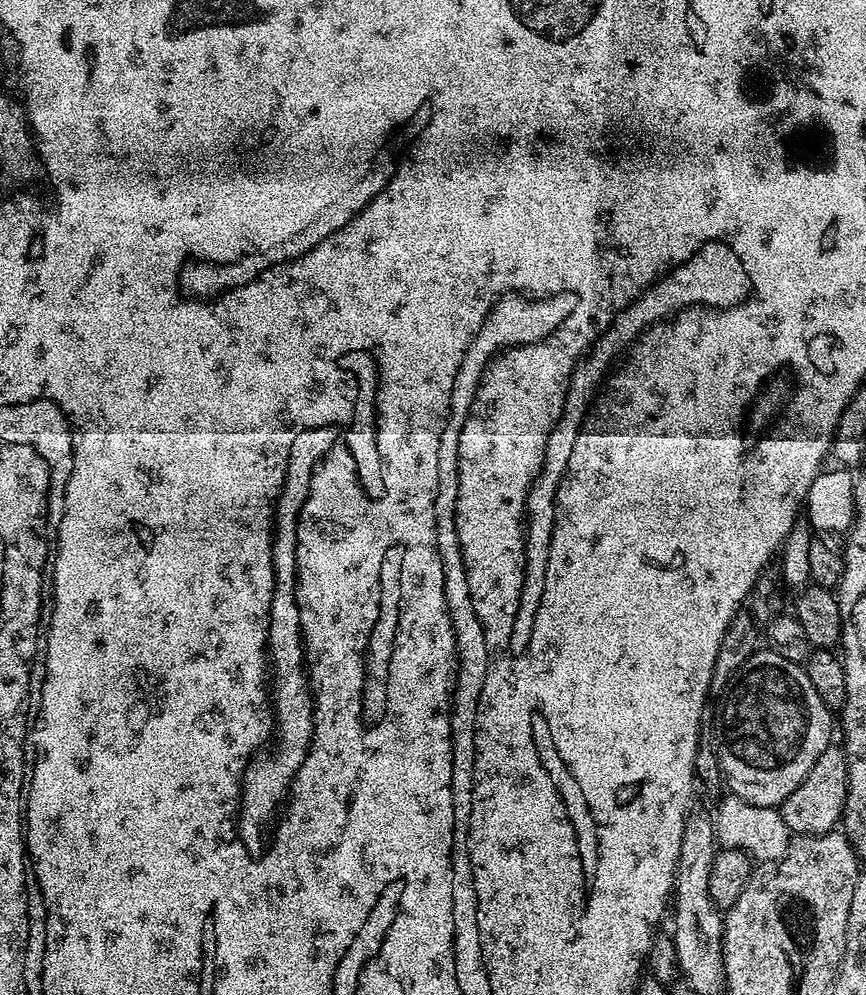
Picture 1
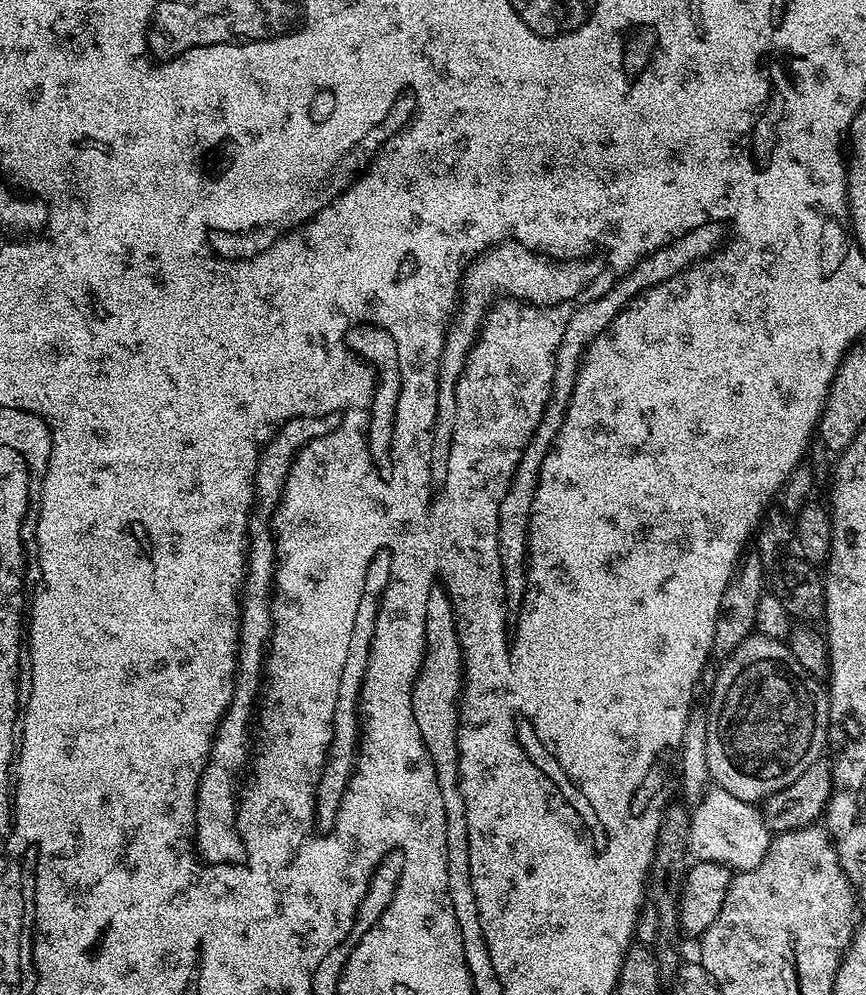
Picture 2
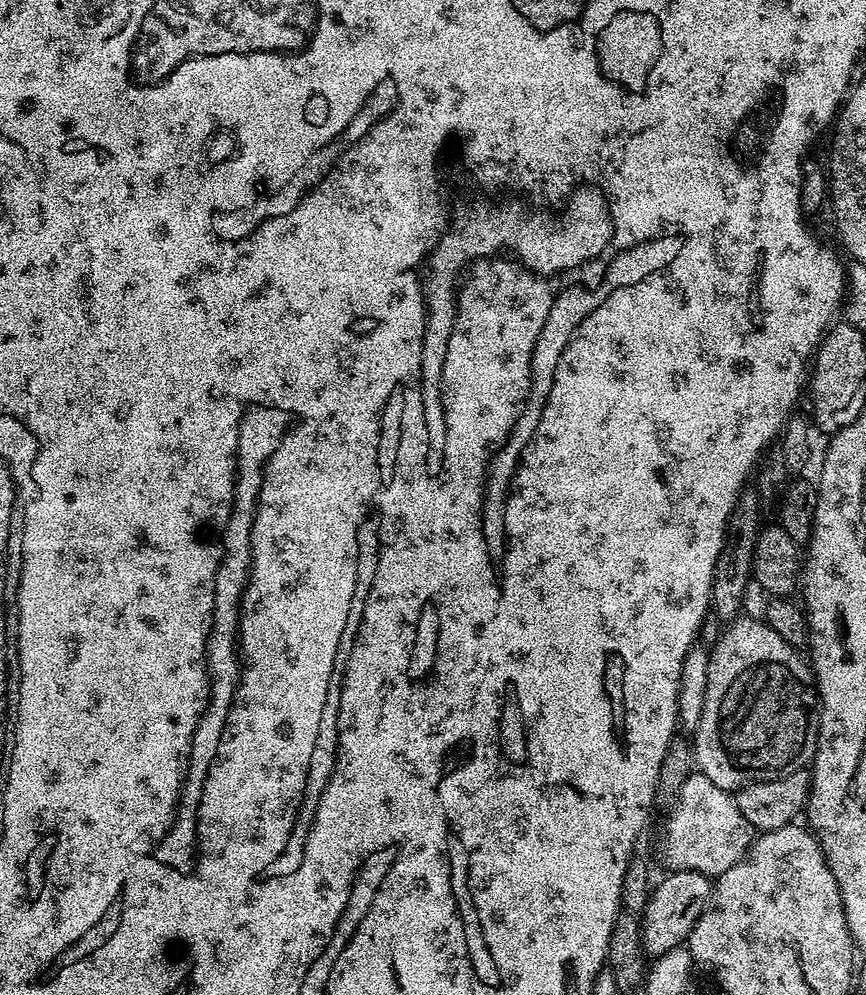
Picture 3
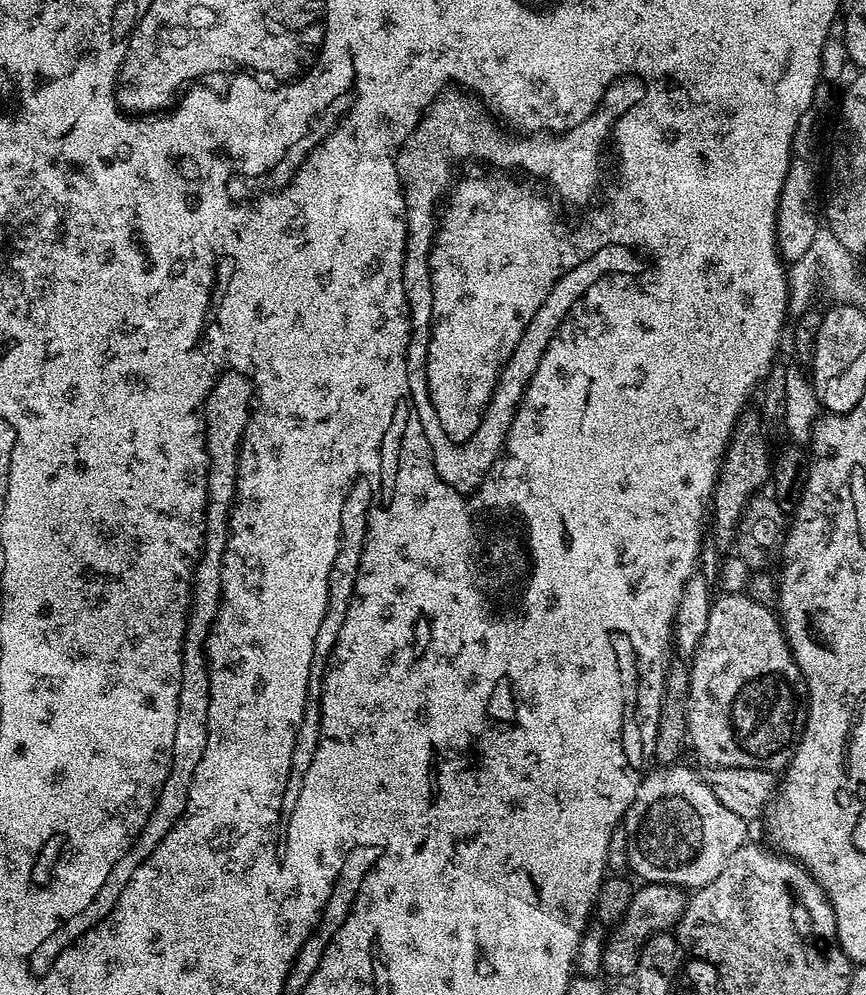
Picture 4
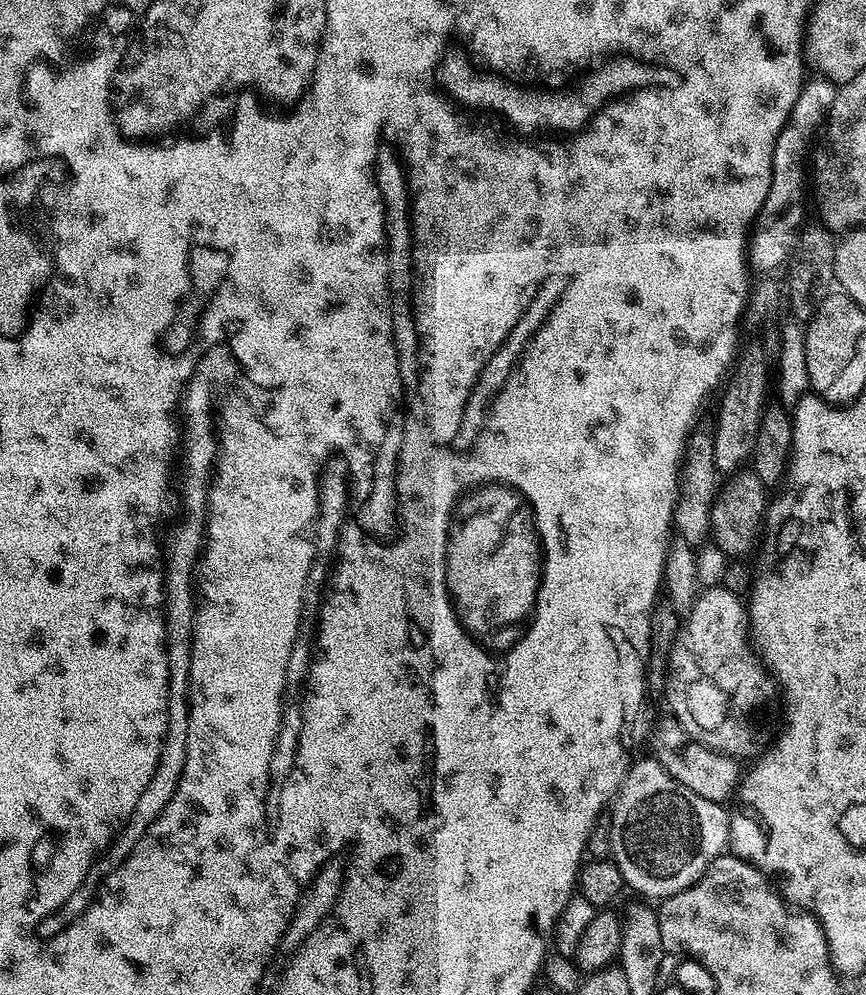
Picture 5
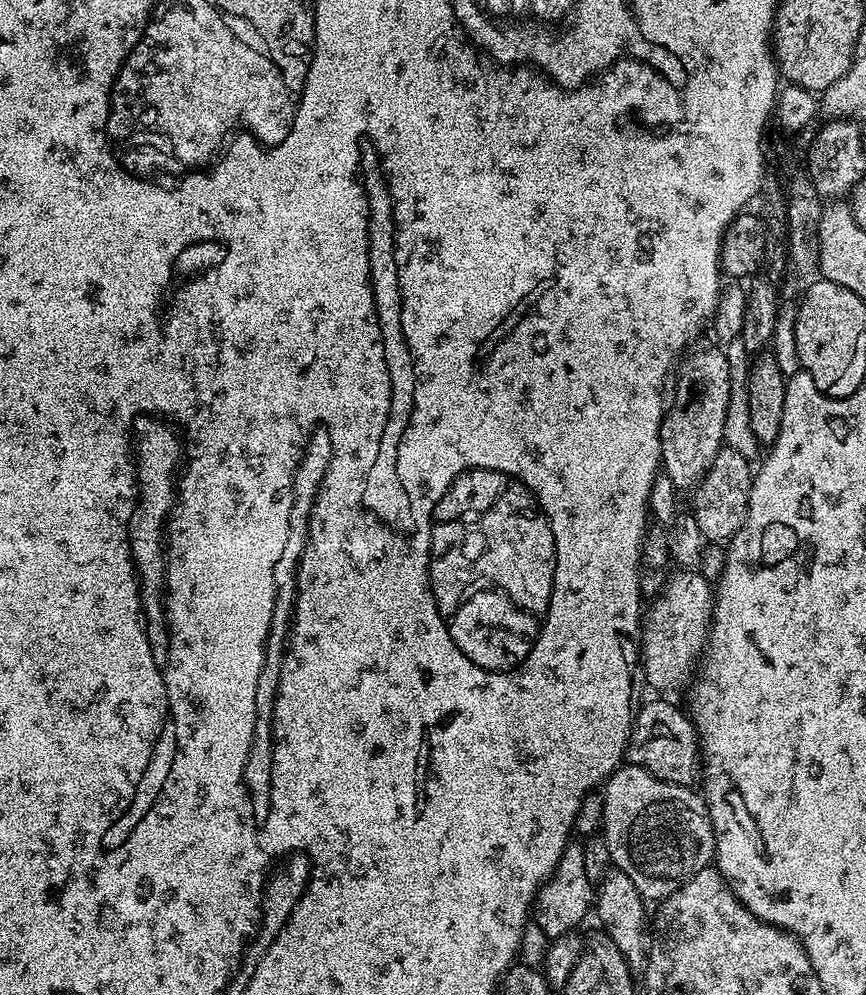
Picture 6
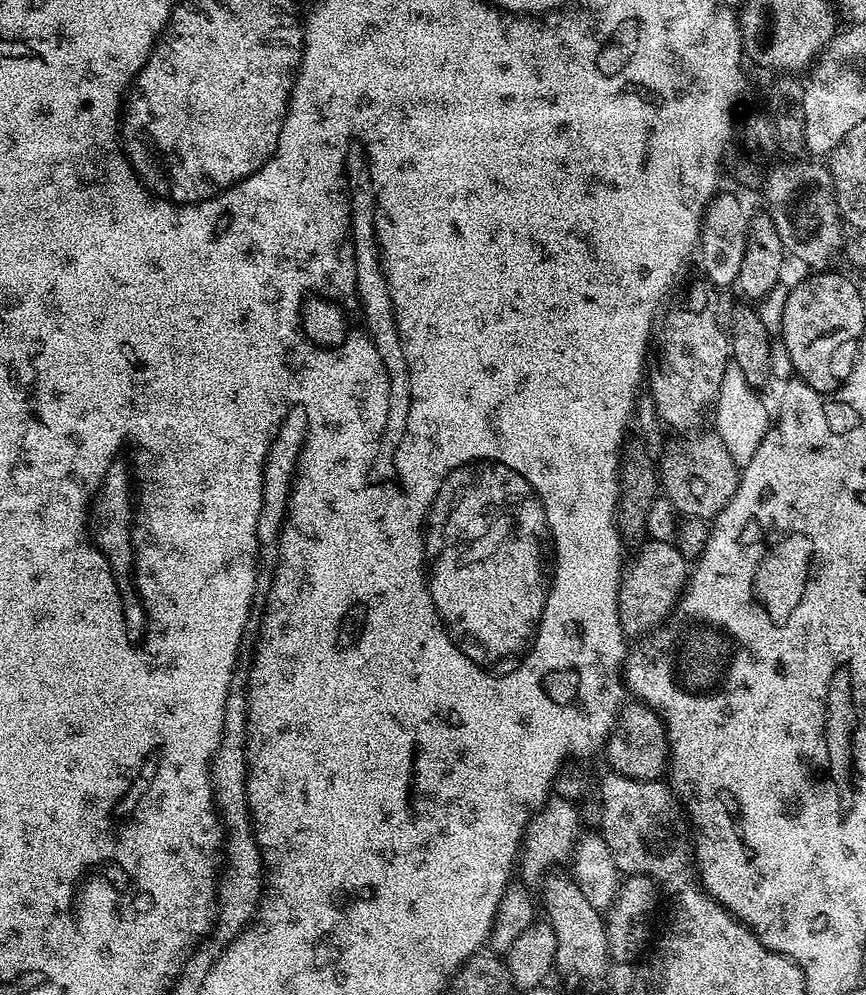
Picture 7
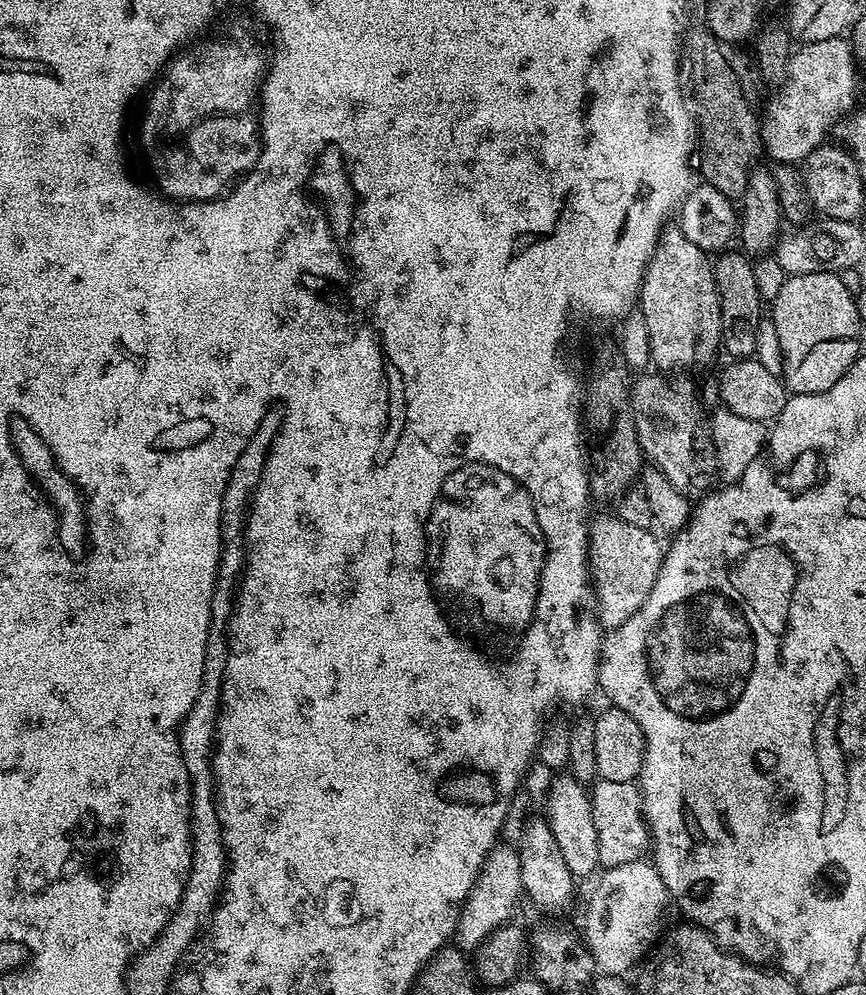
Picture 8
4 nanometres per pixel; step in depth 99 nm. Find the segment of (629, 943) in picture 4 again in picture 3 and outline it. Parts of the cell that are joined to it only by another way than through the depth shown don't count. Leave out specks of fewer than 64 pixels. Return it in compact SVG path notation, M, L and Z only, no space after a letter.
M672 870L648 896L644 915L639 921L643 955L655 958L681 947L694 930L698 918L708 909L714 884L702 872Z

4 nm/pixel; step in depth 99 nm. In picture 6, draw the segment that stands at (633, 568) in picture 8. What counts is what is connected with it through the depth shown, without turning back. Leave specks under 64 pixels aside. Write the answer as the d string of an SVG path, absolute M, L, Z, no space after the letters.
M680 570L677 571L677 576L674 574L667 577L667 584L664 587L663 593L651 601L652 604L647 605L646 611L642 616L642 627L640 630L640 635L638 637L639 643L642 645L642 672L644 668L644 676L648 679L648 684L653 688L653 693L656 694L672 694L668 692L680 692L689 687L693 683L694 673L697 671L698 665L701 663L702 657L706 651L706 645L708 642L708 633L712 627L712 606L714 603L714 588L713 585L704 576L701 576L699 571L696 570Z

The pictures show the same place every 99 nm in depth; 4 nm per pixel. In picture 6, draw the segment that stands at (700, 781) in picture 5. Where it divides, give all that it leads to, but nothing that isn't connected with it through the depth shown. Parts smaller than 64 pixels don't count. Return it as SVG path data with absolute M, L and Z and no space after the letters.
M652 698L637 707L632 721L632 732L628 736L627 763L645 768L660 780L671 784L697 783L702 772L700 737L692 724L689 713L683 707L675 708L668 698Z

